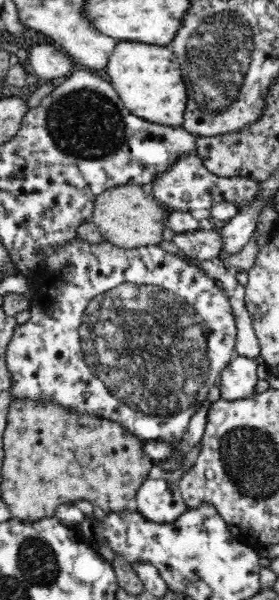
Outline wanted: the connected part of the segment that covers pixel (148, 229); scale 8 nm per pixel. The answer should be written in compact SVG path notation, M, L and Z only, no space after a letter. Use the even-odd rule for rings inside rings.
M136 184L117 185L97 196L91 222L100 229L105 241L125 249L155 246L163 242L167 212L163 204L146 188Z

